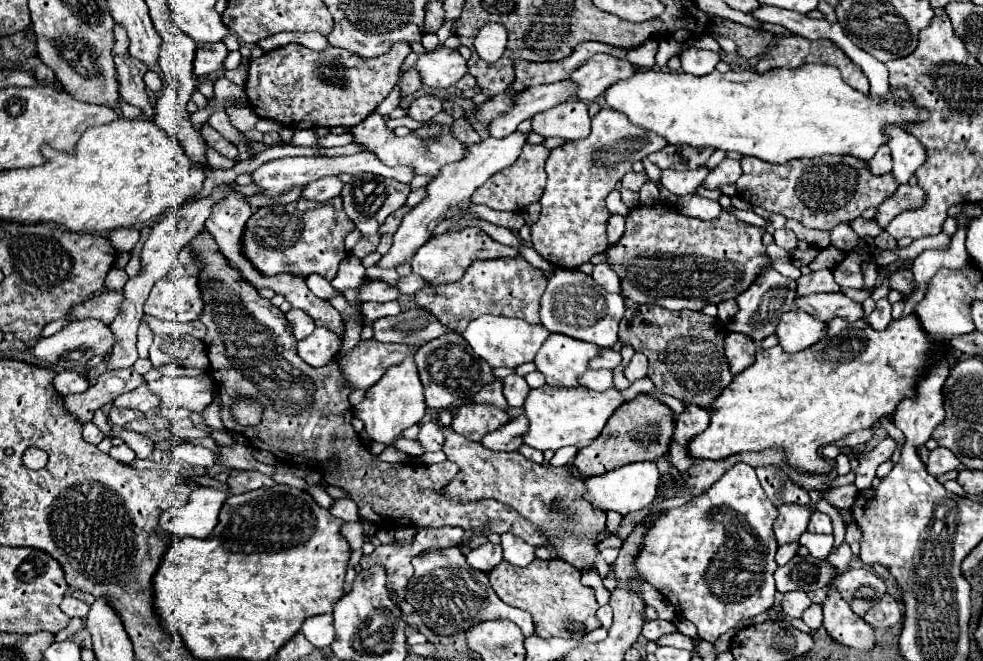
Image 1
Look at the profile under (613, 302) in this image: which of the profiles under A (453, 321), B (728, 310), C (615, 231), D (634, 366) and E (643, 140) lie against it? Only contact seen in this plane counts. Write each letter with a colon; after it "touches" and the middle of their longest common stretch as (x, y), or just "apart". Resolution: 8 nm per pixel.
A: touches (540, 301)
B: apart
C: apart
D: apart
E: touches (566, 268)

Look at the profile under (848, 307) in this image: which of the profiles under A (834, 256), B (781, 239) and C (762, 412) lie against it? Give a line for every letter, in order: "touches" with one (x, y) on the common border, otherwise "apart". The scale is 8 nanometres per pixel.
A: apart
B: apart
C: touches (844, 319)

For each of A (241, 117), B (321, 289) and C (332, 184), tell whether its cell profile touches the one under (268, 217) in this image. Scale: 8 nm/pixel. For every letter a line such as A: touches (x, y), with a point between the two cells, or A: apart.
A: apart
B: touches (320, 275)
C: touches (318, 201)

